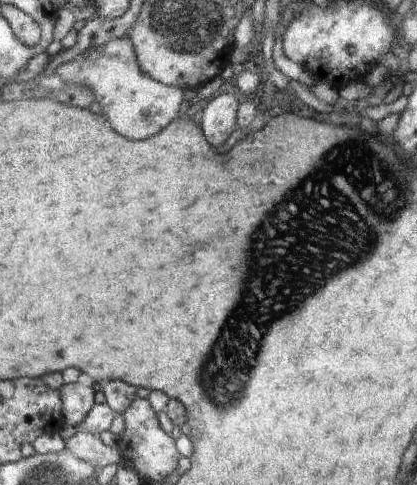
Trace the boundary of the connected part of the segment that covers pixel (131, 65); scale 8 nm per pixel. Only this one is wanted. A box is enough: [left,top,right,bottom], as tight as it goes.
[57,36,186,140]

